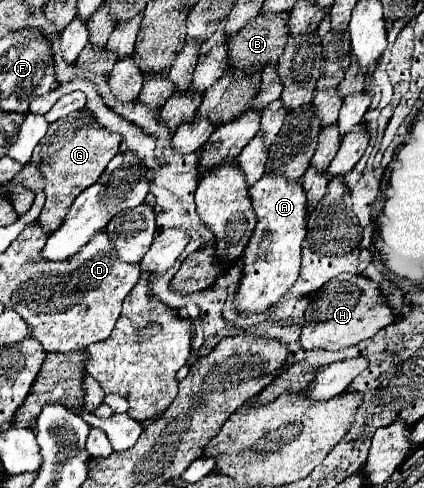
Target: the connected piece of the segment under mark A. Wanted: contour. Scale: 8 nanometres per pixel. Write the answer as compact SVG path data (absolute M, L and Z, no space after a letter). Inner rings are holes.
M265 173L249 193L257 213L257 227L243 253L243 279L235 299L235 307L241 315L269 309L293 287L299 277L301 247L307 235L307 197L299 179L289 181L287 175Z

